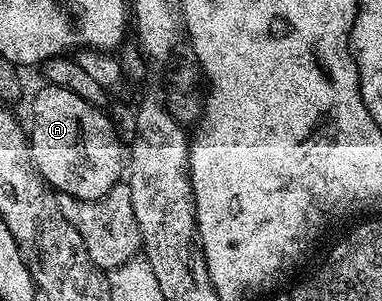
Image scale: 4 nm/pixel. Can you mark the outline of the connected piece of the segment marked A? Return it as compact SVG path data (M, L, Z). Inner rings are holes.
M45 84L32 101L32 123L28 125L29 158L48 186L59 194L78 200L104 199L110 189L121 182L126 165L124 145L101 108L90 105L84 98L61 86Z

